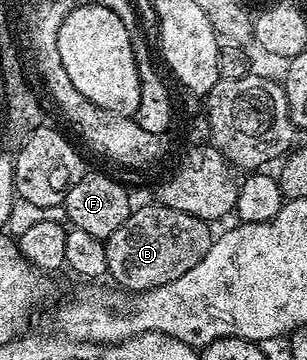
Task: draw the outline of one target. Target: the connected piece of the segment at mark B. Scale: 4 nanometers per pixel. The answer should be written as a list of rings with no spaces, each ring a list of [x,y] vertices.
[[[158,202],[143,204],[140,208],[138,205],[131,216],[106,238],[107,276],[131,294],[148,292],[174,282],[209,254],[213,239],[211,228],[208,221],[193,218],[193,214],[181,214],[181,210],[173,210]]]

